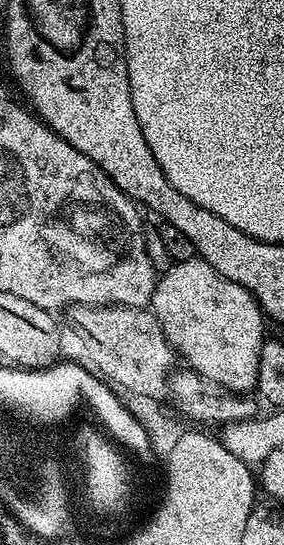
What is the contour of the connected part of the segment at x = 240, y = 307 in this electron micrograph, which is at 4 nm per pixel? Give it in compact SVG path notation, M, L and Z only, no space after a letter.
M201 257L168 265L168 270L158 275L149 309L161 324L163 335L169 340L172 350L188 367L196 370L203 378L213 380L236 392L251 392L258 380L258 357L265 341L263 322L265 315L258 302L241 284L225 280Z

